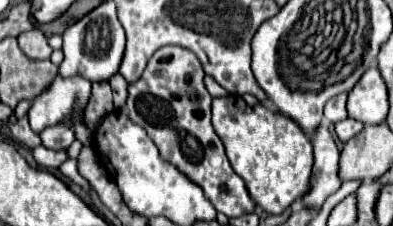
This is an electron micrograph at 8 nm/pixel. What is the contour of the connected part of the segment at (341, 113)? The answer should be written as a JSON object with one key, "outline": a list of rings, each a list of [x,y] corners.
{"outline":[[[340,93],[338,97],[332,97],[332,99],[326,103],[326,107],[324,107],[324,117],[326,117],[332,125],[348,117],[348,113],[346,113],[346,93]]]}

